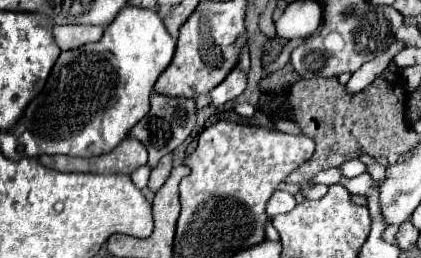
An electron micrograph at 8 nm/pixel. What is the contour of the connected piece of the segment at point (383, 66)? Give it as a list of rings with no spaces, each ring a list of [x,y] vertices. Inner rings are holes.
[[[393,42],[385,52],[381,52],[379,56],[375,56],[371,62],[363,64],[363,66],[351,76],[351,80],[347,82],[347,92],[351,92],[351,94],[363,92],[381,72],[387,70],[387,66],[389,66],[391,60],[395,58],[395,54],[401,52],[403,48],[405,48],[403,42]]]

